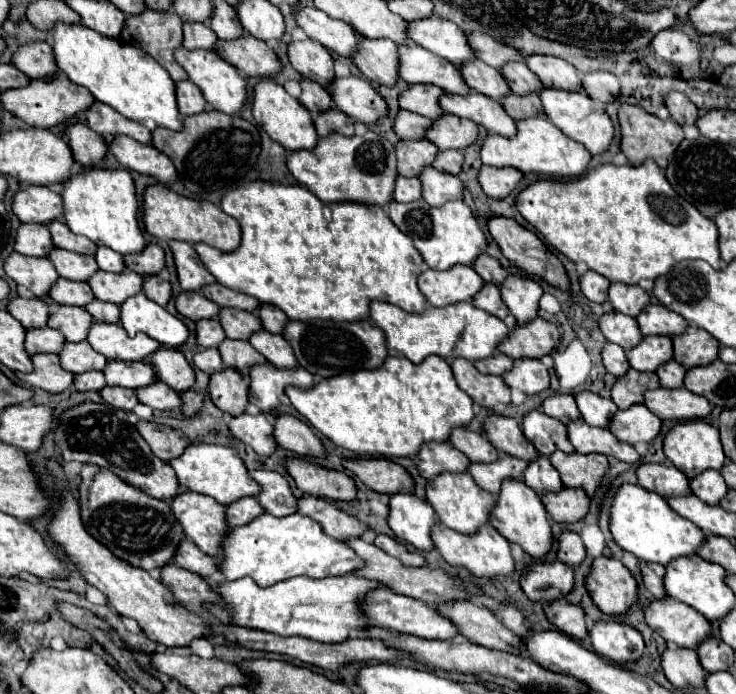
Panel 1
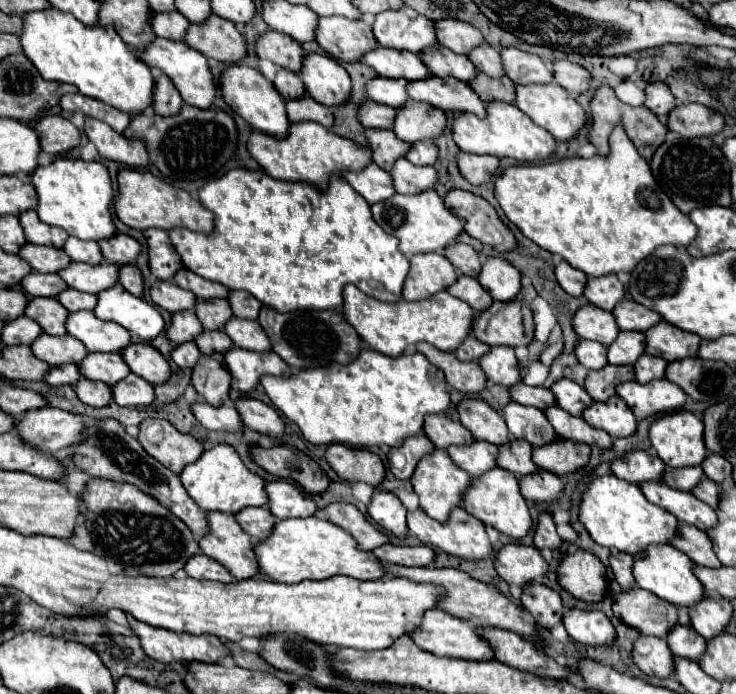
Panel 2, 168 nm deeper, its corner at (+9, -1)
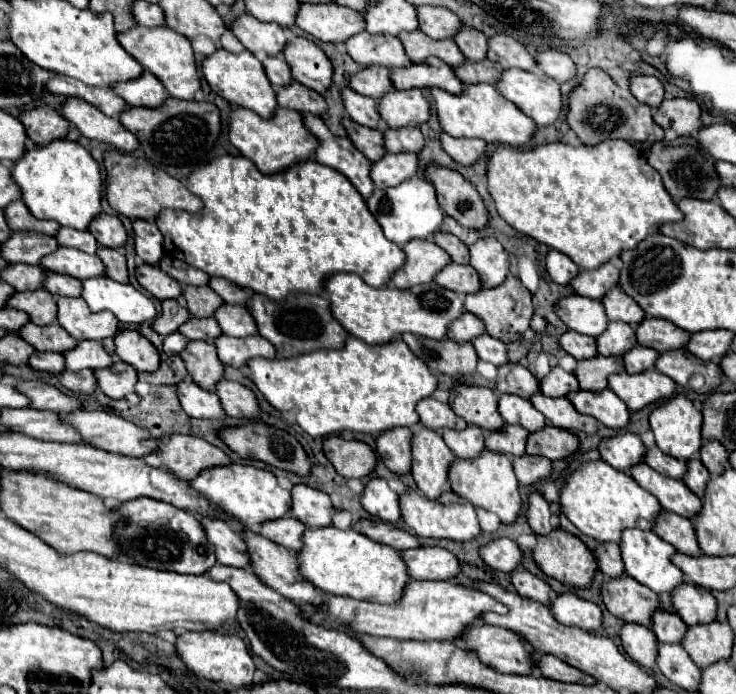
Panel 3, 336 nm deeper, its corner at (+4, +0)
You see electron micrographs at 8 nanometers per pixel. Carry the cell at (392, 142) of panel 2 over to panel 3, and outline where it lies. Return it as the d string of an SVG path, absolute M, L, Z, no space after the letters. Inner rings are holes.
M347 116L341 120L341 124L343 124L349 140L353 142L353 146L361 154L365 154L367 160L373 160L375 162L375 160L383 158L385 150L383 150L383 134L381 134L381 130L373 130L373 128L367 128L367 126L359 126L357 122L353 122Z

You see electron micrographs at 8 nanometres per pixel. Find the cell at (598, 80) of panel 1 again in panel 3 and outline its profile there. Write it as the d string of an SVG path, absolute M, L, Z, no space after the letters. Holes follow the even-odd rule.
M551 48L539 50L539 52L535 52L535 62L541 72L545 72L547 76L551 76L557 82L575 80L577 66L573 64L573 60L565 52L551 50Z

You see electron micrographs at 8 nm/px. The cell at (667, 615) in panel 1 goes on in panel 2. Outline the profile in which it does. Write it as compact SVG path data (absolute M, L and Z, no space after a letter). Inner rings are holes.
M640 587L616 595L612 611L642 635L668 637L668 633L678 625L678 609Z

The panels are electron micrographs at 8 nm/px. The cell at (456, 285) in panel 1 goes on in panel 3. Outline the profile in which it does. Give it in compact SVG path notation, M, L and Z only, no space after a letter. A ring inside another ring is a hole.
M415 238L403 246L403 252L407 256L405 264L393 272L391 282L393 286L407 290L415 284L427 284L433 280L433 276L451 260L449 254L435 246L431 240Z

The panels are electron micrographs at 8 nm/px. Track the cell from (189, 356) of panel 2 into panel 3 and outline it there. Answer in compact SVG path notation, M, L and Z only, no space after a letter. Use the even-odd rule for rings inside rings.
M173 332L169 336L163 338L163 352L165 354L179 354L179 350L183 350L183 346L187 346L187 338L183 338L183 334Z

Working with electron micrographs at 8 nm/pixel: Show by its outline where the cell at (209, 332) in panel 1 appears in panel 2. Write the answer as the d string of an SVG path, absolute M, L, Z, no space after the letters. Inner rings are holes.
M180 311L180 313L172 315L172 325L166 331L166 335L172 343L180 345L180 343L196 339L196 335L200 335L202 331L204 331L204 327L202 327L202 323L198 323L196 313Z

